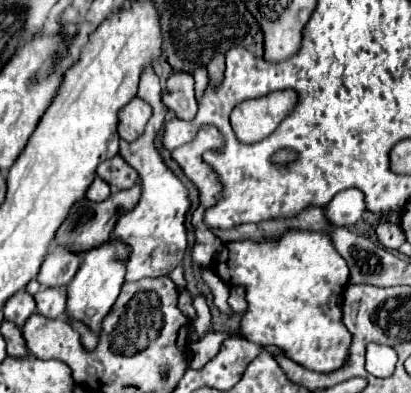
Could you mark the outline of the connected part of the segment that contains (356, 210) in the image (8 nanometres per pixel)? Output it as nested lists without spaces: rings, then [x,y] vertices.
[[[345,189],[343,193],[337,193],[331,203],[323,207],[323,213],[327,221],[333,227],[345,227],[353,225],[361,219],[365,213],[365,203],[363,203],[363,193],[359,189]]]

